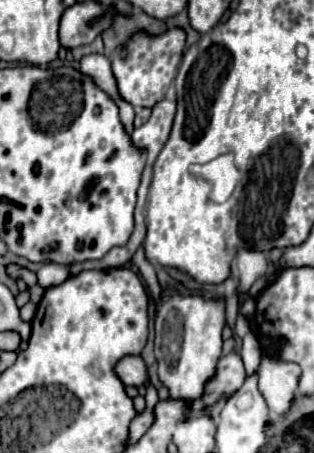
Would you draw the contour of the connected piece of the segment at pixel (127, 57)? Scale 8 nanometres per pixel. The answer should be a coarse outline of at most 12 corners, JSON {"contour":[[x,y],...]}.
{"contour":[[135,32],[111,56],[119,94],[153,108],[181,64],[185,32]]}

